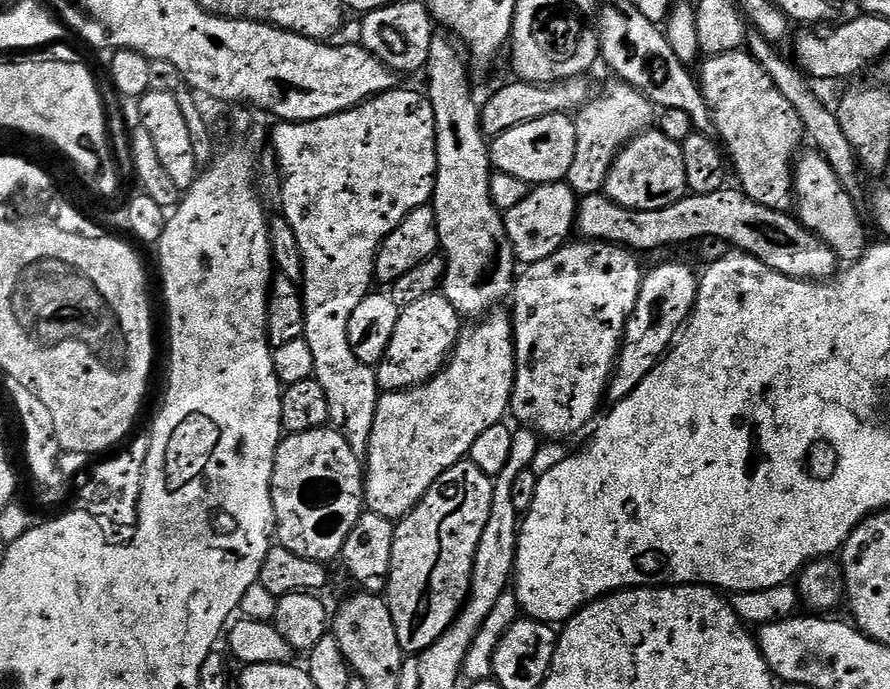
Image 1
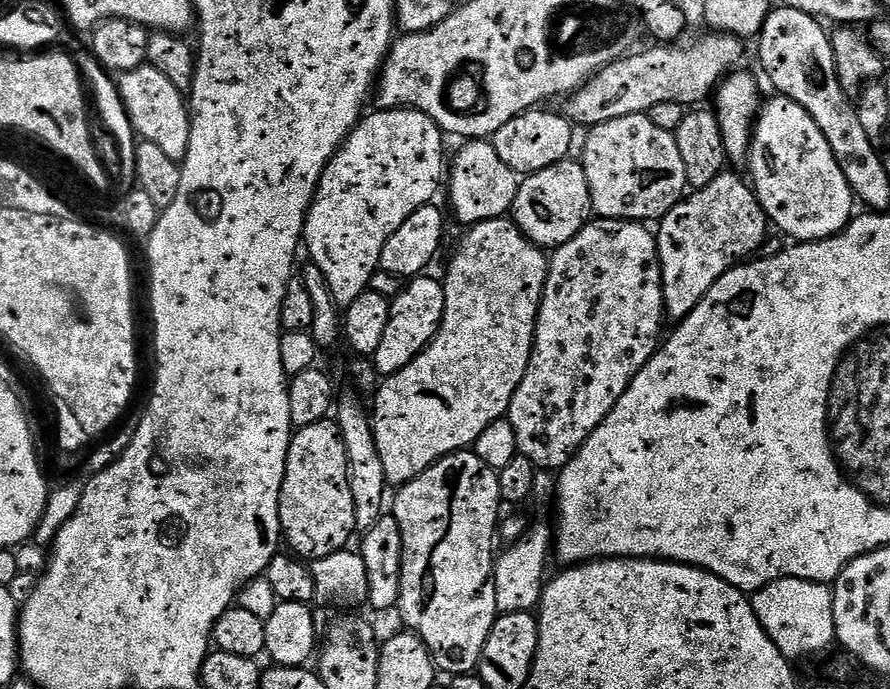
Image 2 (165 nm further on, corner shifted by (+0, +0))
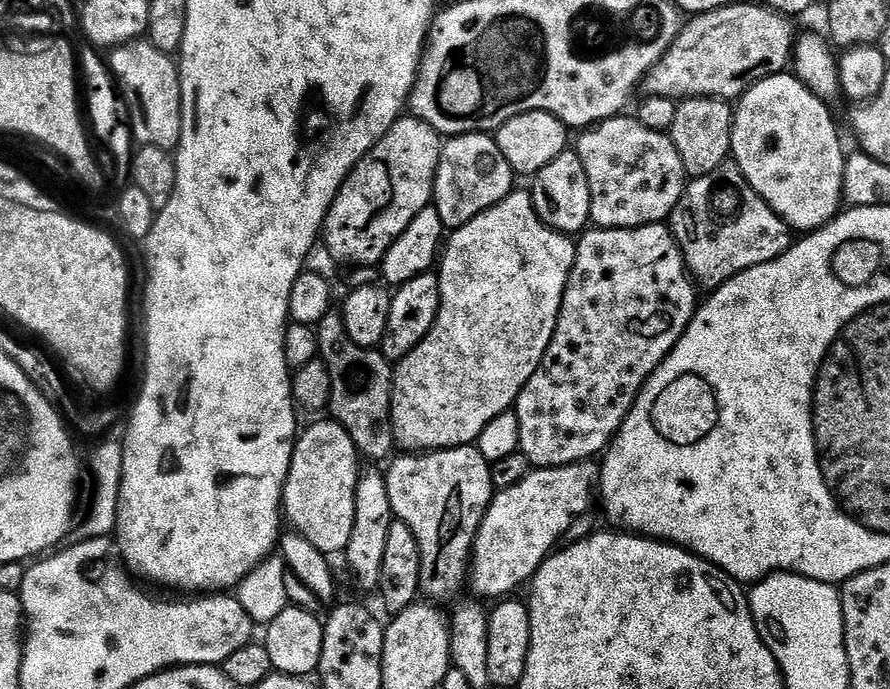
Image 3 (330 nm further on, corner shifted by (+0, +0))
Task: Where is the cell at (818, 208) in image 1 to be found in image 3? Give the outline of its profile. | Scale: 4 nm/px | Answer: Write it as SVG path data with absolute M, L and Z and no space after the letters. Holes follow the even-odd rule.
M781 74L755 81L739 97L732 117L731 159L740 167L754 191L787 222L789 228L800 234L823 228L842 208L846 151L840 145L832 112L824 104L827 103L814 95L795 75Z

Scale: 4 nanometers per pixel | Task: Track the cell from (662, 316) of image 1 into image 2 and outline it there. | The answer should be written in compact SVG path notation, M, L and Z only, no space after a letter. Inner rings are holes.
M721 172L710 186L685 195L659 221L655 233L664 282L664 306L669 321L685 320L730 268L743 264L764 244L770 221L756 190L736 172Z

